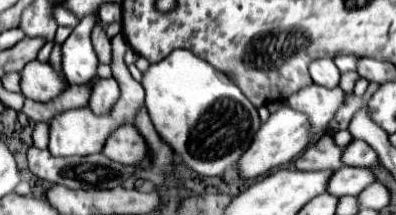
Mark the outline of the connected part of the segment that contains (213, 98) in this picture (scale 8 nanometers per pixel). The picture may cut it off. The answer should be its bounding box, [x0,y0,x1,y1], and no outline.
[142,50,260,176]

